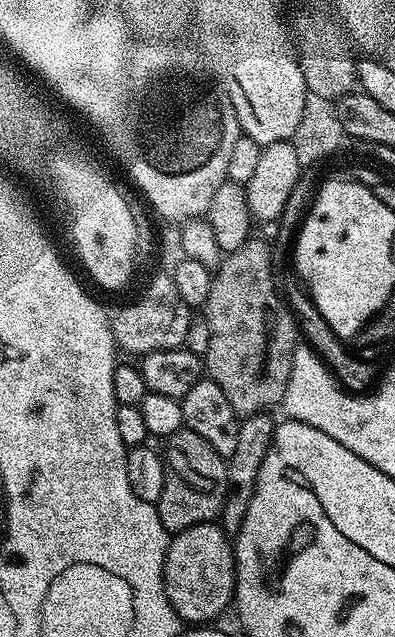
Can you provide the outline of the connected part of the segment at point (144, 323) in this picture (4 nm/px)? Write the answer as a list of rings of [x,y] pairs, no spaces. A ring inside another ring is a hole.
[[[159,275],[135,304],[126,304],[118,313],[113,313],[110,322],[115,345],[134,358],[141,358],[156,350],[180,348],[186,343],[192,309],[186,305],[184,298],[180,298],[180,290],[176,288],[173,275]]]

